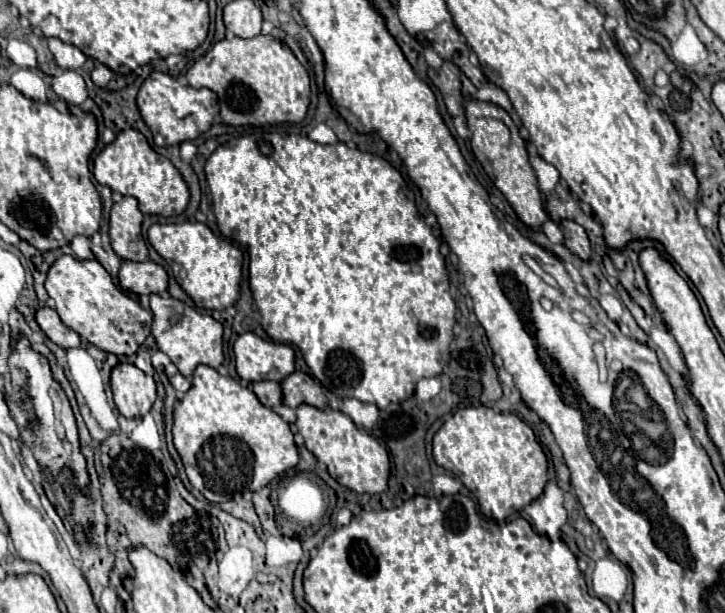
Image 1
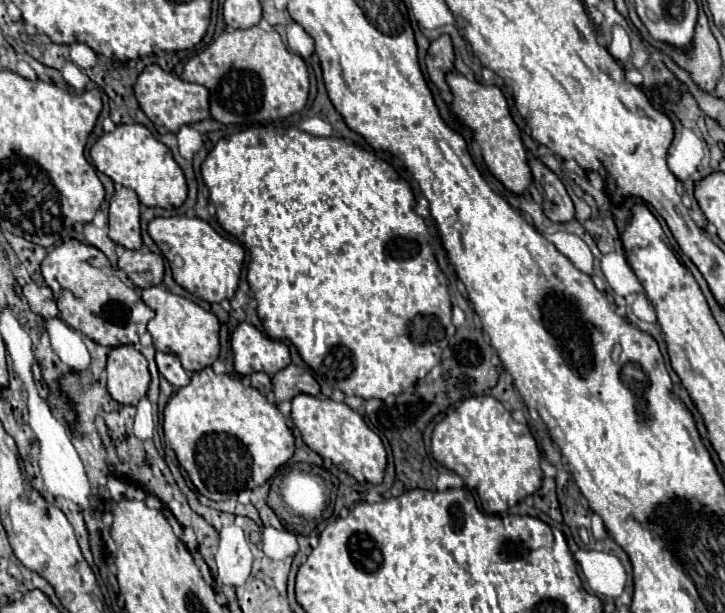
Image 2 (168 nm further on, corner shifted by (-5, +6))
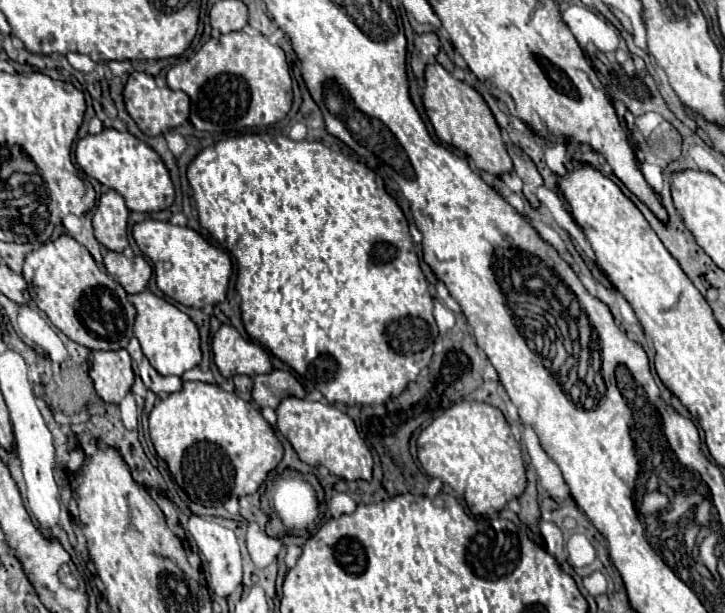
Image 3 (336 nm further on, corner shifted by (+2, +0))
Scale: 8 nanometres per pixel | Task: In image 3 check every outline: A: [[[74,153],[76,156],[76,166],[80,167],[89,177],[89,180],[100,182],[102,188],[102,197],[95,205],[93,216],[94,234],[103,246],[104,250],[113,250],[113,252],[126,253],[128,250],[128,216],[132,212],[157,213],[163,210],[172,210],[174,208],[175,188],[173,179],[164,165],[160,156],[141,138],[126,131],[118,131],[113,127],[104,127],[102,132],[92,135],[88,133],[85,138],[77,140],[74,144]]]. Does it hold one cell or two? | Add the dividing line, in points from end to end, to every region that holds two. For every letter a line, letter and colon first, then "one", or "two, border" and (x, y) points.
A: two, border (104, 189), (113, 189), (123, 199), (123, 202), (130, 211)

